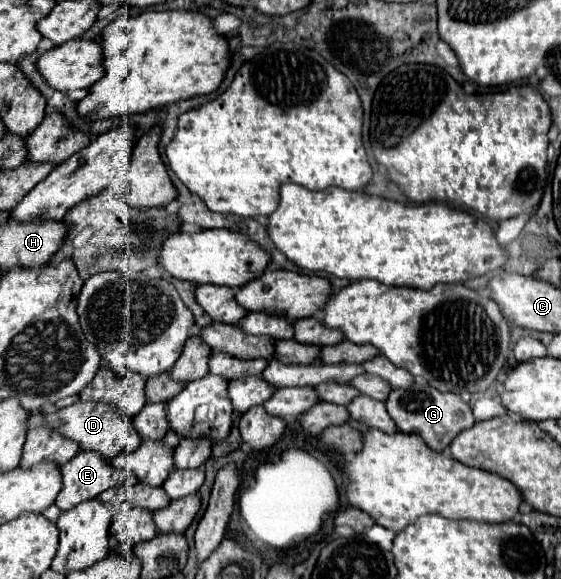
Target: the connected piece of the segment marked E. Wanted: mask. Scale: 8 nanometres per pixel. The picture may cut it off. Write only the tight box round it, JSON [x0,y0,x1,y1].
[55,450,127,510]

